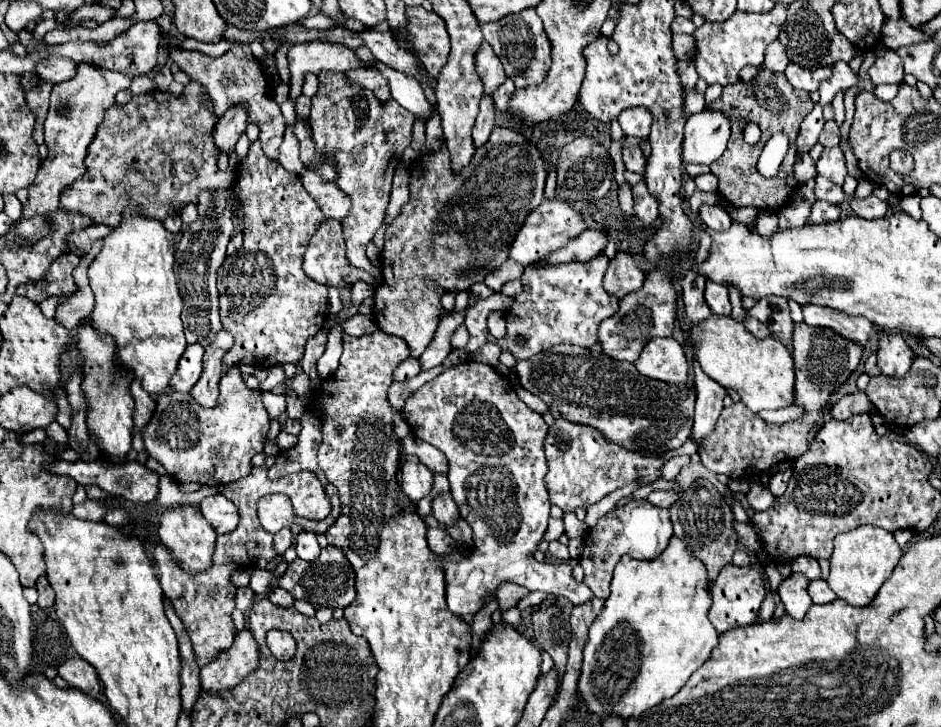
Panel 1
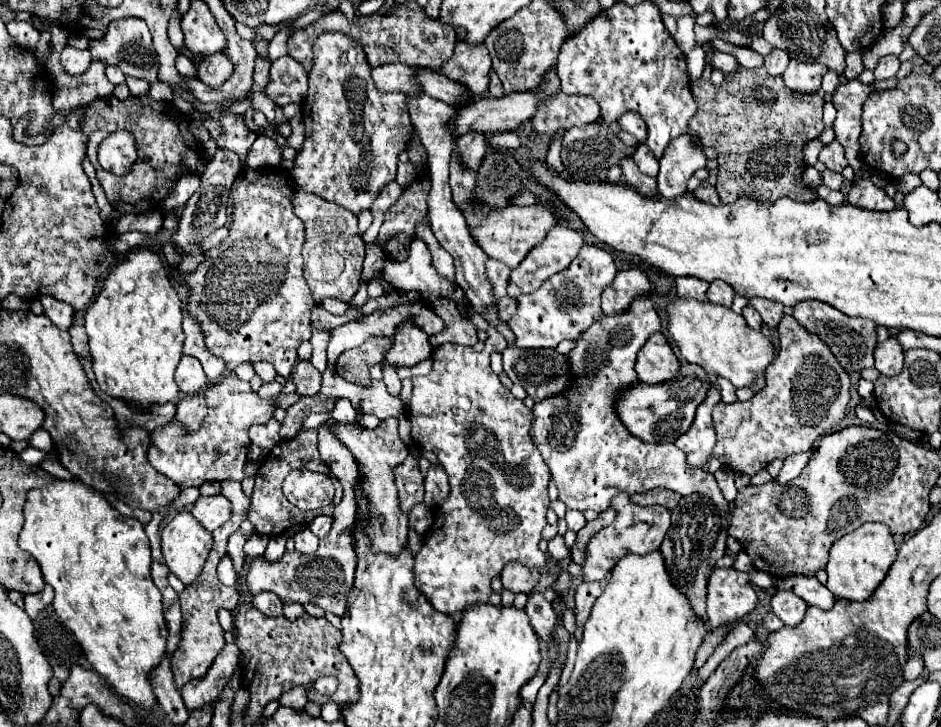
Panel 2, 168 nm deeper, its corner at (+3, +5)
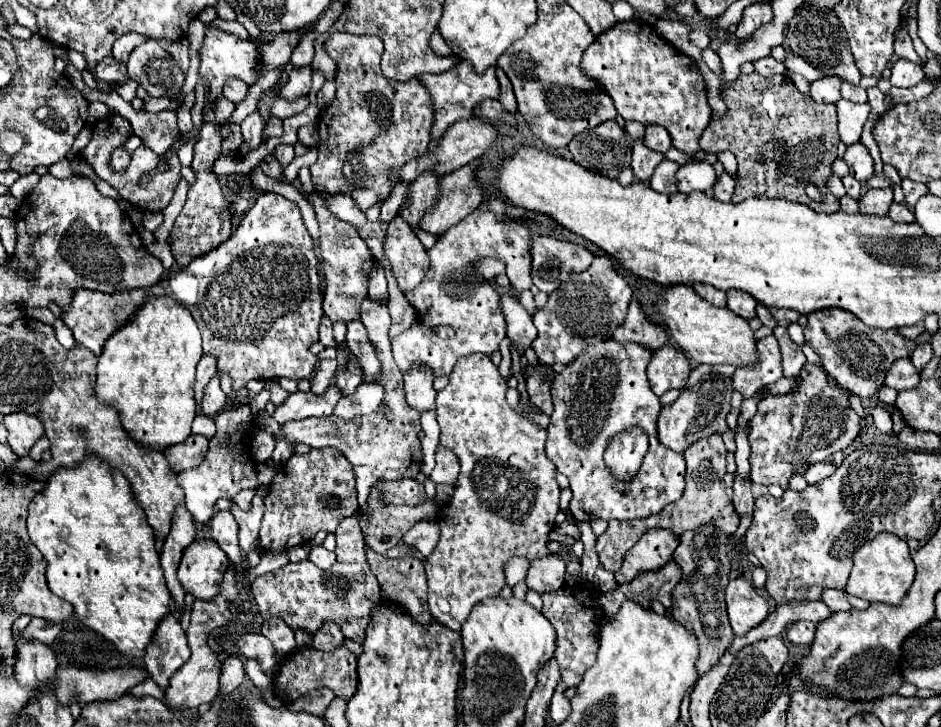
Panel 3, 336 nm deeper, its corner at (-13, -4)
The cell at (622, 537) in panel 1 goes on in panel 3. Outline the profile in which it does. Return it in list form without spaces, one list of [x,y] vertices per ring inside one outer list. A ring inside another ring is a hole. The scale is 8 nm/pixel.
[[[650,529],[642,535],[642,539],[626,553],[622,569],[616,573],[616,581],[630,583],[642,571],[654,571],[664,567],[670,559],[674,549],[678,547],[676,535],[664,529]]]

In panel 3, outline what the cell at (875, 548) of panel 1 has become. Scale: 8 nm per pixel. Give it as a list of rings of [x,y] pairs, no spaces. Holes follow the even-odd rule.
[[[880,533],[872,541],[862,545],[858,553],[854,555],[854,567],[850,571],[844,591],[848,595],[856,595],[868,601],[882,601],[888,605],[898,605],[908,593],[912,581],[914,581],[914,561],[910,557],[906,541],[898,539],[892,533]]]

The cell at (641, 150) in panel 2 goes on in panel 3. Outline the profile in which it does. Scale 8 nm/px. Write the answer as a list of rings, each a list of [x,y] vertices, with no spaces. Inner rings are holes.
[[[664,159],[664,163],[660,163],[660,165],[656,167],[656,171],[652,173],[650,187],[652,187],[654,191],[658,191],[658,193],[664,193],[664,195],[676,193],[678,189],[676,189],[676,179],[674,179],[674,175],[676,175],[678,167],[680,167],[678,163]]]

